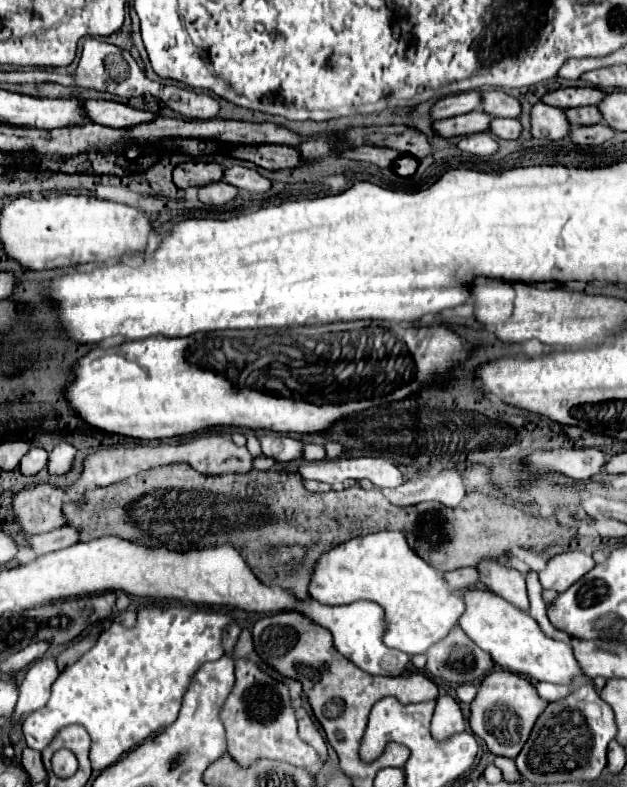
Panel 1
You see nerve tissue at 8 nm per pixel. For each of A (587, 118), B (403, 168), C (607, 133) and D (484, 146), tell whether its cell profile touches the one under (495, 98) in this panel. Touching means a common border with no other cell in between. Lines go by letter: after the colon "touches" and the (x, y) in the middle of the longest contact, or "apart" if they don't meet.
A: apart
B: apart
C: apart
D: apart

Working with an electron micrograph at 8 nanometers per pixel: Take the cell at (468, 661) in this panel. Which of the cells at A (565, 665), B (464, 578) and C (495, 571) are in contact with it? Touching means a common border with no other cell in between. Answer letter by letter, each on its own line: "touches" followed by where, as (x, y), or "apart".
A: touches (477, 645)
B: apart
C: apart

